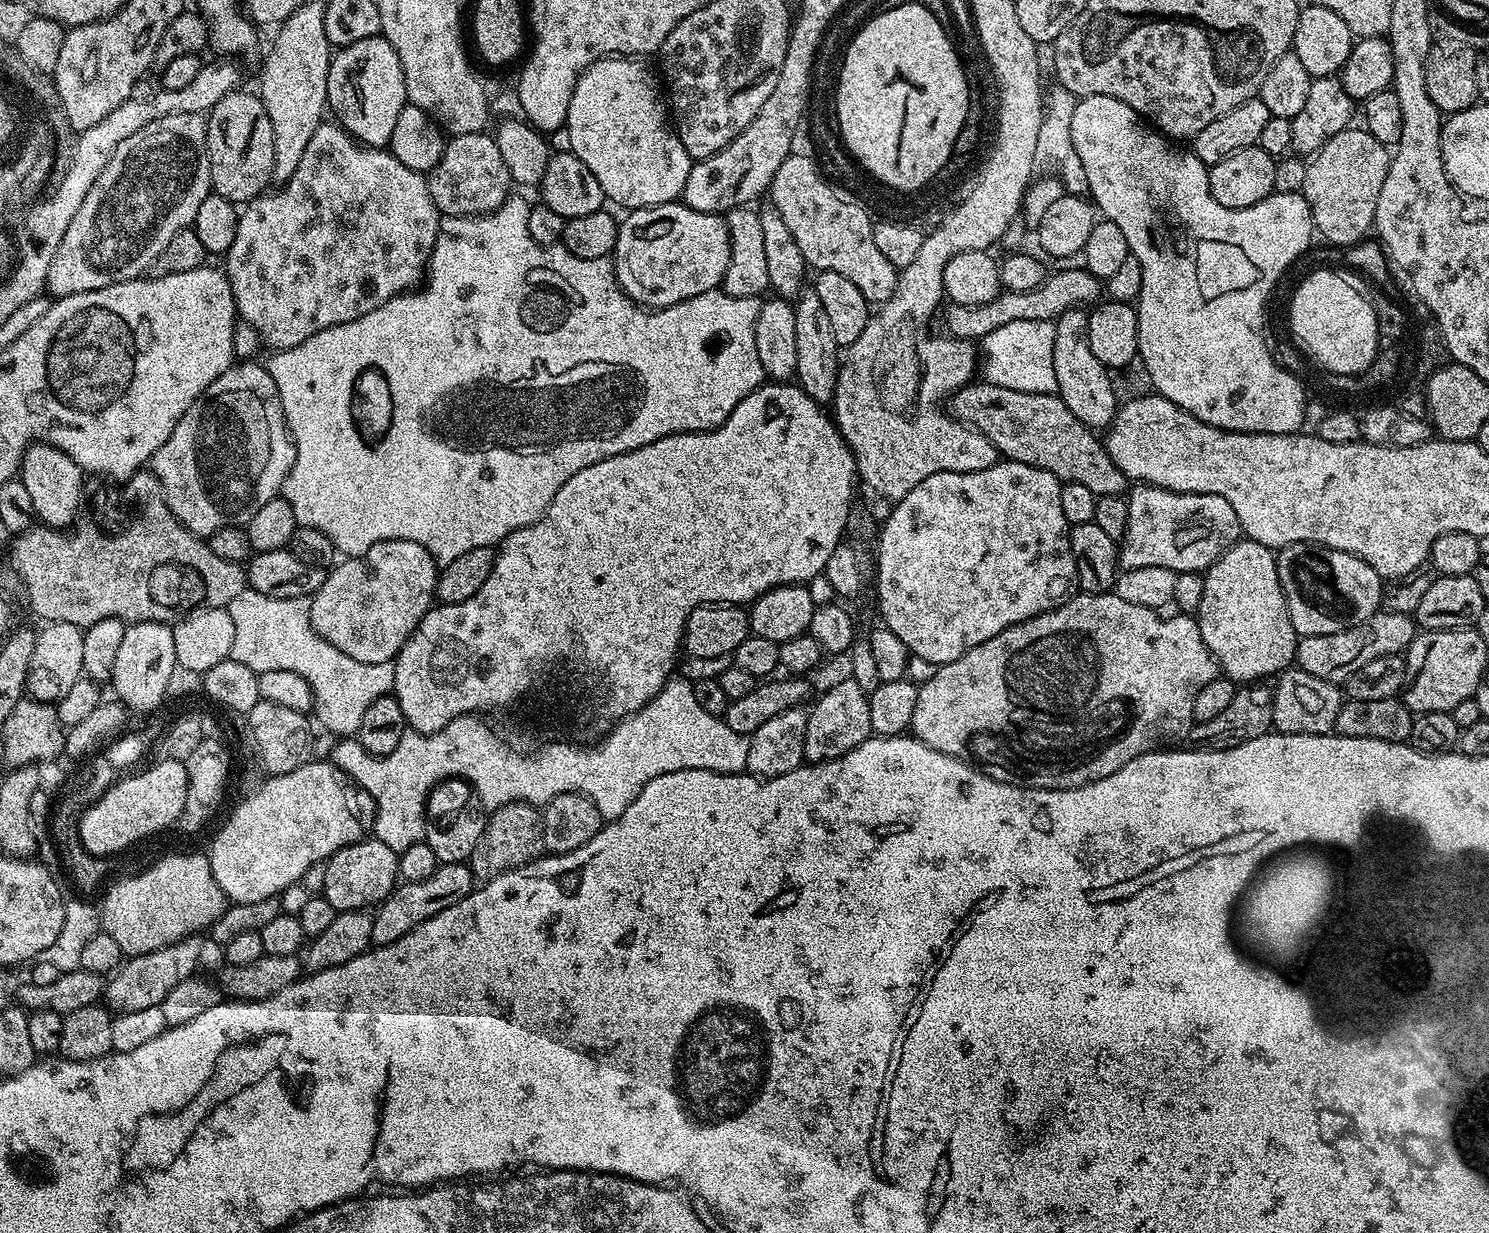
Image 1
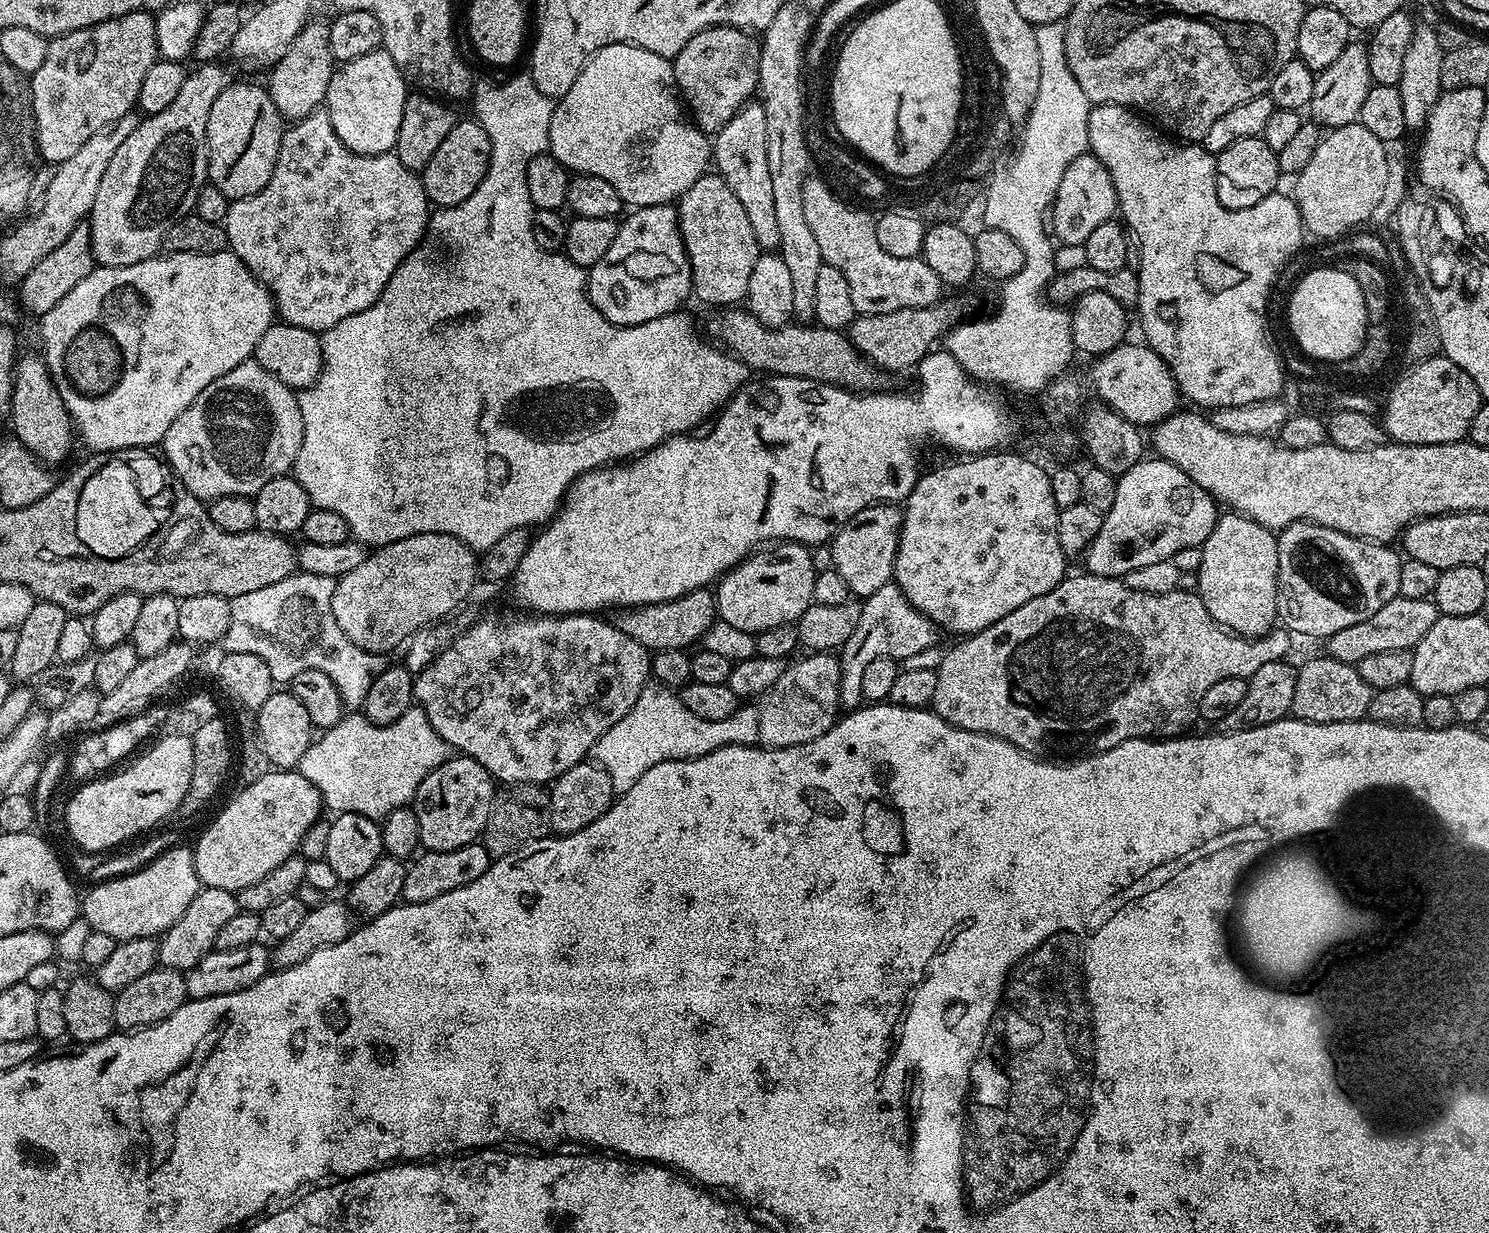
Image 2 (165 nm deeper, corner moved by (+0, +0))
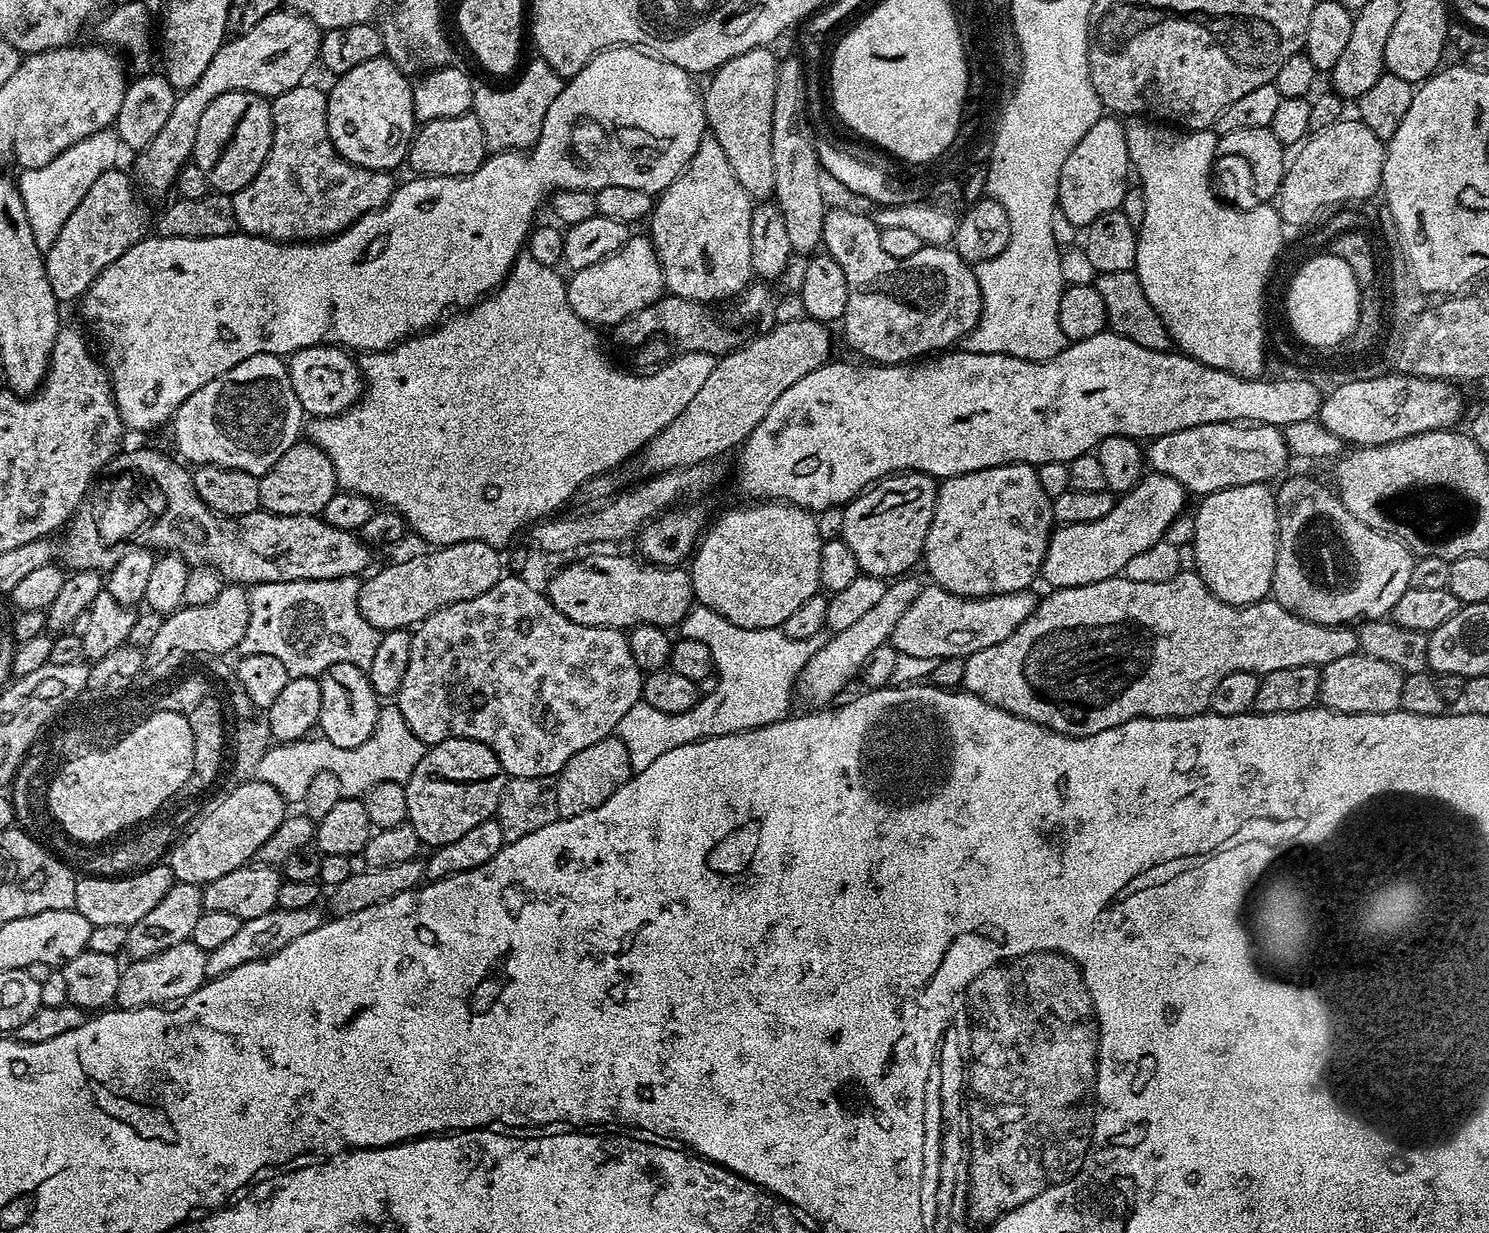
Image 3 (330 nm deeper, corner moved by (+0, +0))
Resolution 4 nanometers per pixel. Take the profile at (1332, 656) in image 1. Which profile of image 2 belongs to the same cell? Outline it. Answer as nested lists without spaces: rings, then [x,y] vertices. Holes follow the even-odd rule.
[[[1398,595],[1378,614],[1370,614],[1366,622],[1357,622],[1355,626],[1346,626],[1346,630],[1338,630],[1338,634],[1327,637],[1327,655],[1332,656],[1338,662],[1347,664],[1357,664],[1362,662],[1362,658],[1367,658],[1369,654],[1382,654],[1385,650],[1411,650],[1416,647],[1422,638],[1426,638],[1426,633],[1430,631],[1430,626],[1434,626],[1436,619],[1441,616],[1436,609],[1436,601],[1429,598],[1406,598]]]

